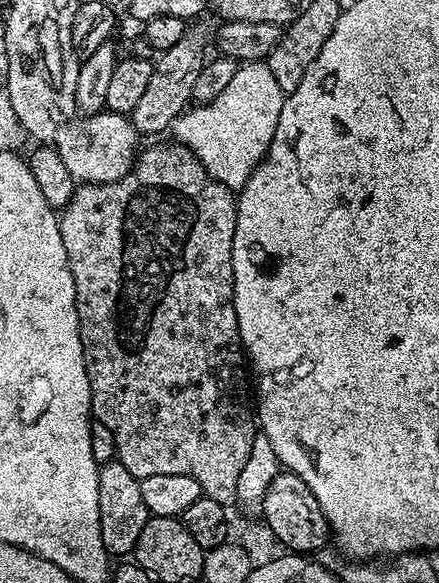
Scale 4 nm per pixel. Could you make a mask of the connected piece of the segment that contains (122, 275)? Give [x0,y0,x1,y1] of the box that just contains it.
[58,143,256,507]

